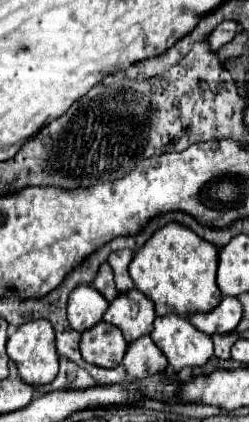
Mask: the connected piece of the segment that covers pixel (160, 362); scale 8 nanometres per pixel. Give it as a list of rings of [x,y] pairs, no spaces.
[[[144,337],[128,345],[122,365],[130,379],[146,379],[150,375],[162,373],[168,367],[168,361],[152,343],[152,339]]]

